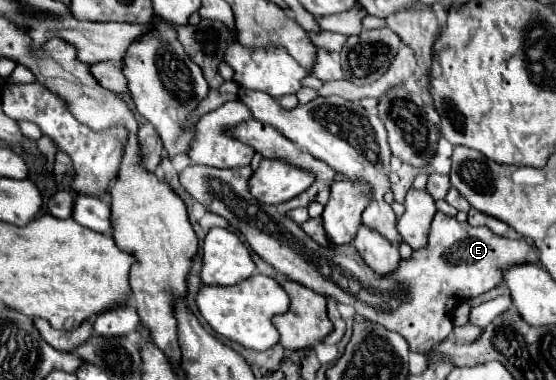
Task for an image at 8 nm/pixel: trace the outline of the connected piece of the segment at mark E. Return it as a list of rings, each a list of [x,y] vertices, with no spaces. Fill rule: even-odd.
[[[188,165],[180,173],[180,183],[208,211],[222,215],[234,229],[238,229],[246,237],[252,251],[258,253],[264,261],[268,261],[278,273],[306,285],[306,287],[310,287],[326,297],[334,297],[338,303],[352,305],[364,319],[376,321],[376,323],[384,325],[386,329],[400,333],[408,341],[410,351],[426,353],[436,343],[450,337],[450,333],[454,329],[452,311],[460,301],[478,297],[480,293],[486,293],[486,291],[498,287],[504,281],[504,271],[508,271],[510,267],[516,267],[520,263],[534,263],[538,257],[538,251],[526,239],[506,239],[506,237],[494,235],[486,227],[472,227],[470,223],[460,223],[460,221],[456,221],[456,217],[448,217],[448,215],[438,211],[432,219],[426,247],[416,249],[410,259],[402,259],[390,275],[380,275],[380,273],[374,273],[362,261],[362,257],[358,255],[358,251],[352,243],[342,245],[342,247],[332,247],[332,245],[322,247],[310,235],[306,235],[292,219],[278,213],[276,205],[258,203],[248,193],[248,177],[250,175],[252,175],[250,165],[240,167],[240,169],[238,167],[236,169],[214,169],[214,167],[206,167],[206,165]],[[370,295],[380,297],[382,307],[370,305],[370,303],[374,303],[374,301],[370,301]]]

